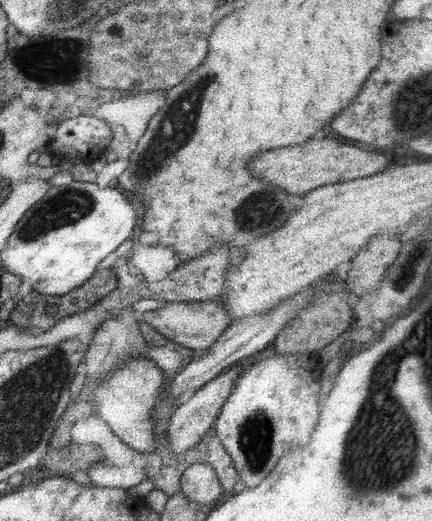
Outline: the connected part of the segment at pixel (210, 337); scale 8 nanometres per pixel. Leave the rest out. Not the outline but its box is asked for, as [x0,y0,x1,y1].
[142,300,232,351]

